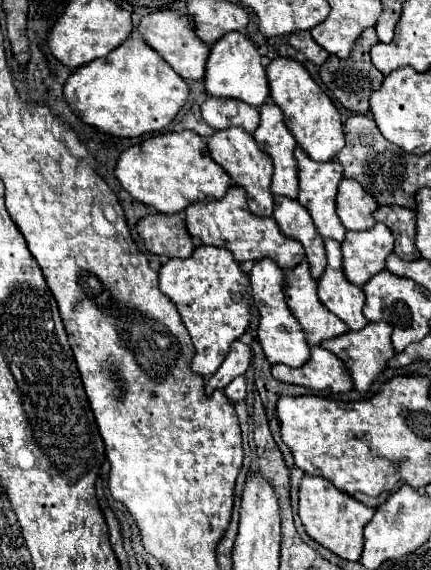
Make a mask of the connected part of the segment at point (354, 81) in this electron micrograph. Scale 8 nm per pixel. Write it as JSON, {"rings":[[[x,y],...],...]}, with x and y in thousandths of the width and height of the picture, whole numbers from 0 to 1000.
{"rings":[[[849,49],[835,67],[826,70],[821,77],[821,88],[812,95],[812,102],[784,102],[784,98],[766,98],[747,116],[742,116],[742,137],[747,144],[761,151],[761,158],[780,168],[780,175],[817,193],[817,196],[831,196],[831,200],[845,200],[854,196],[854,172],[858,172],[858,161],[868,161],[886,140],[891,140],[891,130],[868,123],[863,109],[858,109],[858,84],[877,74],[877,63],[872,63],[872,53],[868,49]]]}

